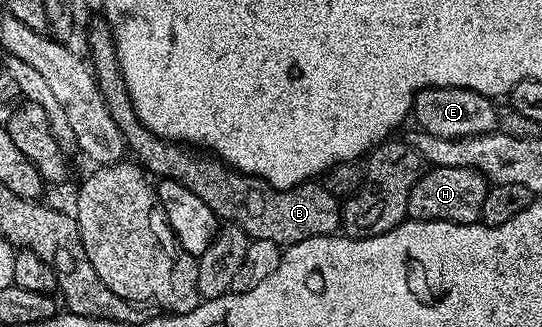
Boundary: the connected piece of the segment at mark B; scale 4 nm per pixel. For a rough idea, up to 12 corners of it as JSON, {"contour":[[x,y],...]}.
{"contour":[[90,22],[87,59],[132,159],[203,198],[250,240],[334,235],[324,183],[272,188],[162,140],[135,114],[113,29]]}

